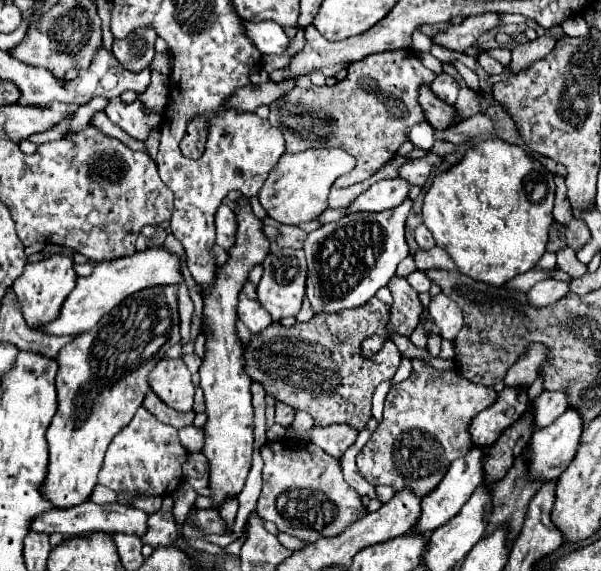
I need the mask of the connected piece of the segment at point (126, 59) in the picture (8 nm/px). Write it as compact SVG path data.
M141 27L141 29L133 31L133 35L129 35L129 39L113 41L113 55L125 69L139 73L139 71L147 69L153 61L155 39L157 39L157 35L151 27Z

